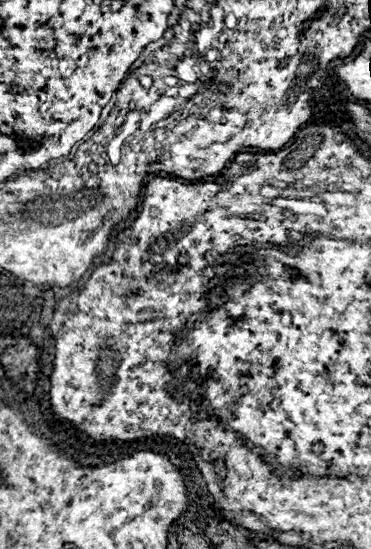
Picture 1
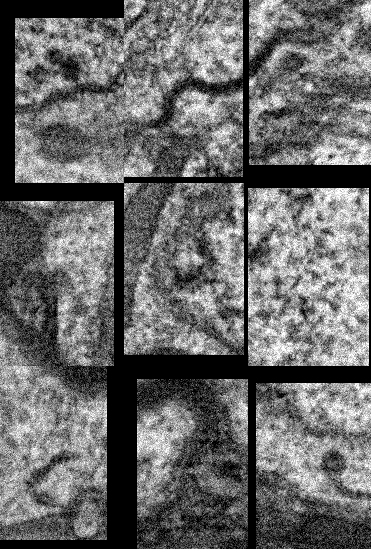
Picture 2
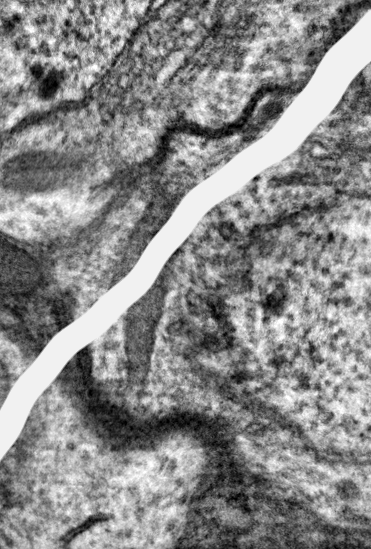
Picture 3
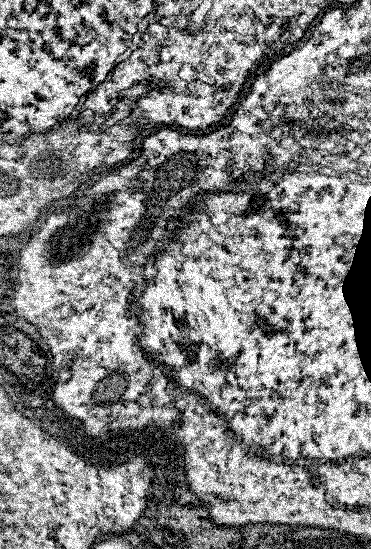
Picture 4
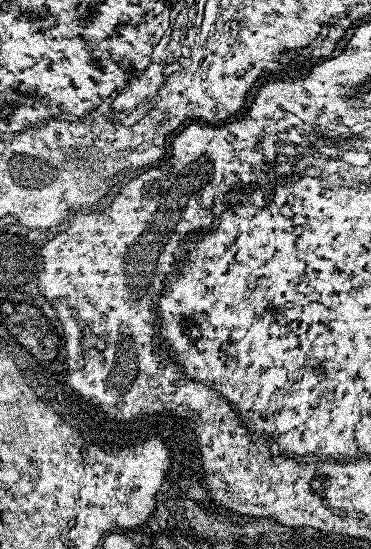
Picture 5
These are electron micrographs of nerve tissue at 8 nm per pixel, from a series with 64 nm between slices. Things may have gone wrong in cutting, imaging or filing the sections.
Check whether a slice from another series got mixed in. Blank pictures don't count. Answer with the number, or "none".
none

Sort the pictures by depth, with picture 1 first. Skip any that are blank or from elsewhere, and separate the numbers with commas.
1, 3, 2, 5, 4

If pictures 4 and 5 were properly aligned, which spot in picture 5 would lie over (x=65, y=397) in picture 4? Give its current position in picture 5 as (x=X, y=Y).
(x=78, y=387)

